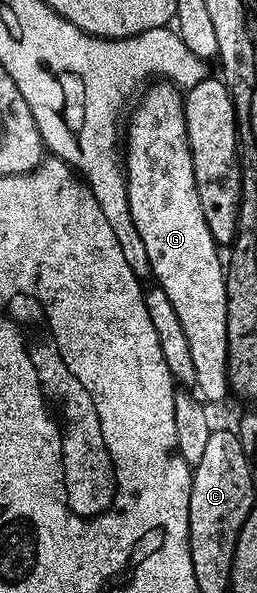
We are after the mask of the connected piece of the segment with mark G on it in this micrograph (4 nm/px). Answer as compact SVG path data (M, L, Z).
M154 81L141 92L137 100L138 108L131 110L130 128L124 131L124 170L126 173L126 192L128 193L128 209L132 213L132 225L136 225L136 233L140 233L140 241L144 241L144 249L148 253L150 273L153 282L168 295L168 301L172 301L176 309L176 317L180 319L180 326L188 337L188 350L192 353L192 366L196 369L194 383L198 387L197 394L203 400L218 403L230 391L230 378L226 375L226 358L228 357L228 305L226 304L226 273L224 259L218 256L219 244L214 242L212 233L208 229L208 221L204 221L204 209L200 209L200 193L196 193L196 177L192 169L192 153L188 145L188 133L186 132L186 118L184 117L183 92L175 84L169 81Z

